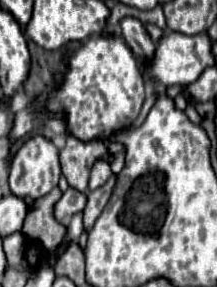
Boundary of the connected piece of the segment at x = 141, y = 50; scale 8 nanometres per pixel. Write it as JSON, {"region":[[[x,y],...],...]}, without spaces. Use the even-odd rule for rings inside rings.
{"region":[[[125,16],[121,18],[121,34],[127,42],[127,46],[135,52],[135,56],[139,60],[143,60],[143,56],[151,56],[151,48],[155,48],[155,42],[147,36],[143,24],[133,18],[133,16]]]}

